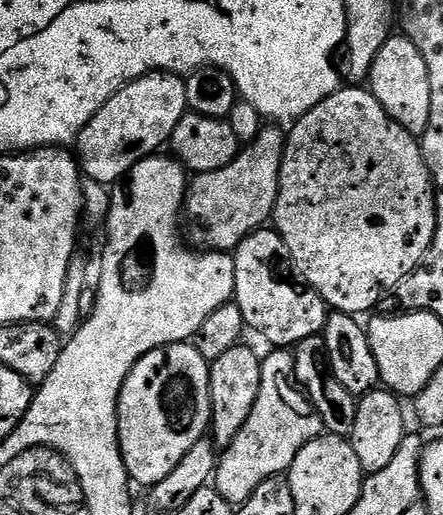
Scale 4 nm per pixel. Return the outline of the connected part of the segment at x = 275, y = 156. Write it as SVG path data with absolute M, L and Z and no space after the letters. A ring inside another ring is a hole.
M265 126L257 134L257 138L250 141L240 151L229 166L221 170L204 172L196 175L190 181L187 198L185 201L185 236L196 249L209 252L234 253L239 243L250 234L258 232L263 224L272 219L275 211L275 199L279 193L279 171L283 161L283 149L285 147L285 132L279 126Z

